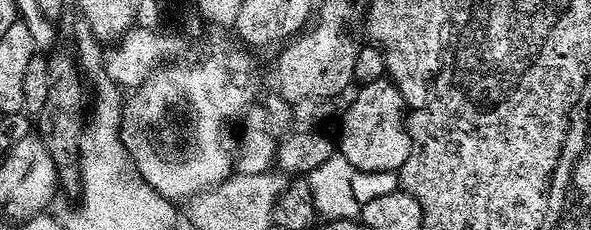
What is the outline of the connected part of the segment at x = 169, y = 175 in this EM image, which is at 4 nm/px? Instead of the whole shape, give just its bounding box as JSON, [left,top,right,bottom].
[120,41,264,203]

